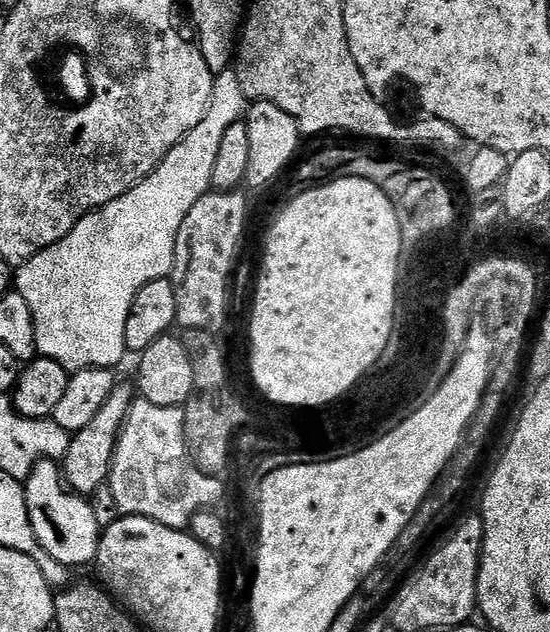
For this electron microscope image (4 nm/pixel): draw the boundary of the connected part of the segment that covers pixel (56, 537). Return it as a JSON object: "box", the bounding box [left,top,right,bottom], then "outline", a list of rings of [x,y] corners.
{"box":[25,459,101,569],"outline":[[[53,459],[41,460],[25,480],[25,490],[33,533],[37,533],[37,541],[47,550],[49,557],[57,560],[63,569],[94,564],[99,558],[101,528],[92,500],[68,488],[60,464]]]}

